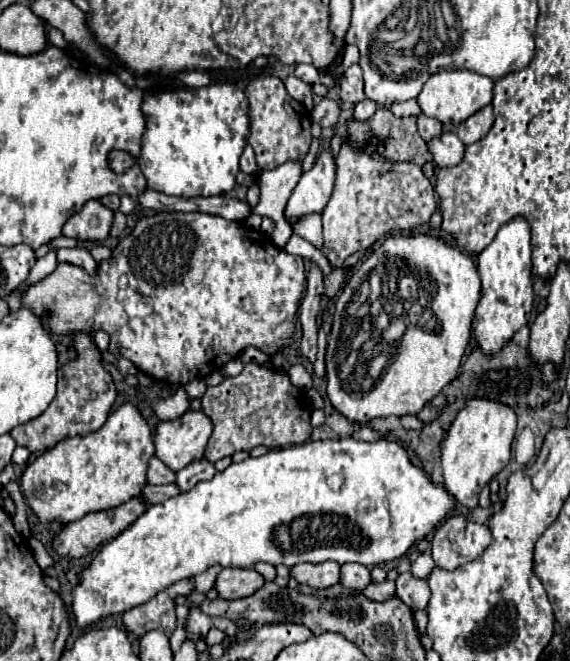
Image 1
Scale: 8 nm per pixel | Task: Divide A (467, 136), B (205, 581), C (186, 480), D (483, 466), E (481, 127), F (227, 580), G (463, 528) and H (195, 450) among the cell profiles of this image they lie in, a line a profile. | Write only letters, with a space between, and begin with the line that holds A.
A E
B
C
D
F
G
H

